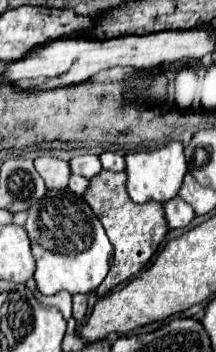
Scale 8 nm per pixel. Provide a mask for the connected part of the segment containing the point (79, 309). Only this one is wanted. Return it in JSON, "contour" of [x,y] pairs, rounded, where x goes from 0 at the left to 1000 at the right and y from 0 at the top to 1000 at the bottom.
{"contour":[[[338,838],[338,901],[356,912],[384,912],[403,889],[403,838]]]}

